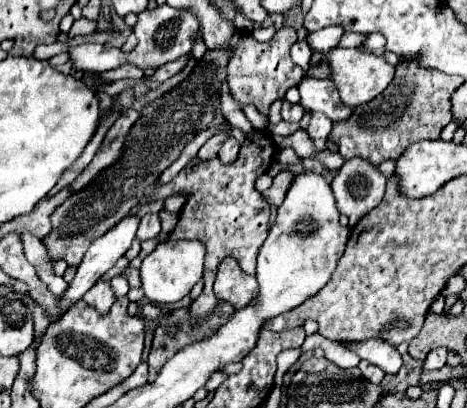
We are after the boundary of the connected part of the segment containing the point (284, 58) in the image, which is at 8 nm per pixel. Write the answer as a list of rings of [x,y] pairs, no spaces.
[[[293,27],[279,29],[273,35],[273,39],[269,39],[265,43],[255,41],[249,33],[241,33],[239,37],[235,37],[235,41],[233,41],[233,57],[231,57],[231,63],[227,67],[227,71],[229,71],[227,83],[229,83],[231,97],[239,103],[241,109],[247,103],[251,103],[251,105],[257,107],[257,111],[261,115],[267,115],[269,105],[275,99],[283,99],[285,91],[289,87],[299,85],[299,81],[303,79],[303,69],[297,67],[289,57],[289,49],[291,49],[291,45],[295,41],[297,41],[297,33],[295,33]]]

